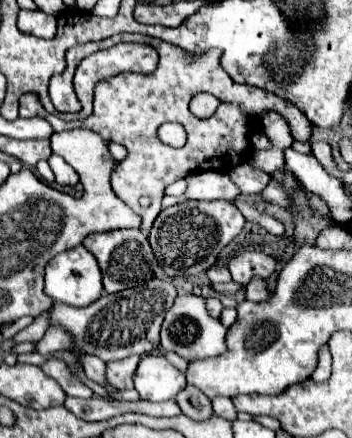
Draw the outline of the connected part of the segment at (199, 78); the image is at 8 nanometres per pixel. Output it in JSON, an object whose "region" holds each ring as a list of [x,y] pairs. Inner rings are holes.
{"region":[[[115,34],[115,36],[99,40],[99,42],[71,48],[67,52],[69,68],[63,74],[53,76],[51,86],[49,86],[51,100],[55,102],[55,108],[59,112],[79,112],[81,110],[81,102],[73,90],[73,74],[77,70],[77,64],[83,58],[87,58],[89,54],[111,48],[119,42],[143,42],[143,44],[153,46],[159,54],[157,70],[153,74],[145,74],[145,76],[119,74],[115,78],[109,78],[105,84],[99,84],[95,88],[93,114],[87,120],[61,122],[61,118],[49,114],[43,108],[39,96],[35,96],[35,94],[21,96],[19,118],[41,116],[49,124],[53,124],[55,132],[71,130],[71,128],[87,128],[87,130],[97,132],[105,142],[117,142],[117,144],[125,146],[127,158],[115,166],[115,170],[111,174],[111,188],[123,202],[127,202],[143,218],[143,224],[141,224],[143,234],[149,234],[153,220],[161,212],[161,198],[163,198],[165,186],[173,184],[179,178],[185,178],[191,172],[201,172],[203,168],[221,168],[219,172],[229,172],[233,166],[243,164],[251,150],[251,136],[253,136],[255,128],[261,124],[265,114],[277,112],[279,116],[283,116],[287,120],[293,140],[309,142],[309,138],[311,138],[309,122],[303,116],[303,112],[297,110],[295,106],[291,106],[291,102],[277,98],[275,94],[267,94],[265,90],[233,82],[231,76],[219,64],[219,50],[211,50],[199,58],[193,58],[191,54],[177,50],[177,46],[169,46],[163,40],[147,38],[141,34]],[[199,92],[209,92],[221,100],[217,112],[207,120],[199,120],[189,112],[189,100]],[[163,122],[179,122],[185,128],[187,144],[183,148],[175,150],[171,146],[165,146],[157,138],[157,128]],[[143,198],[149,200],[149,206],[141,204]]]}

